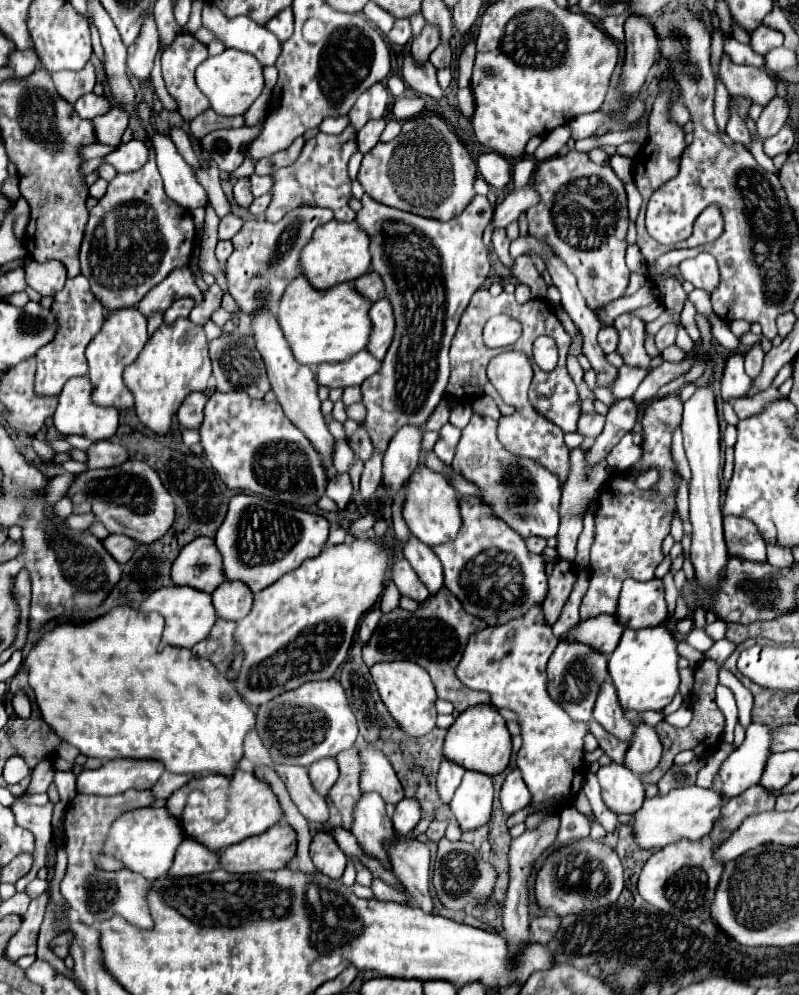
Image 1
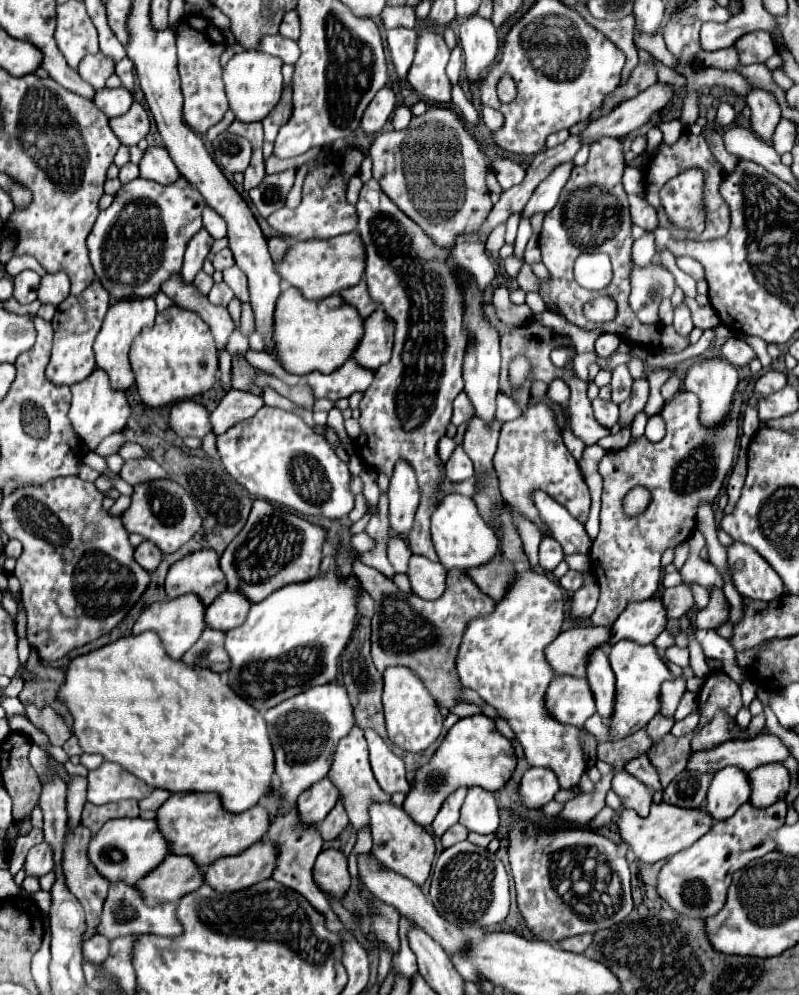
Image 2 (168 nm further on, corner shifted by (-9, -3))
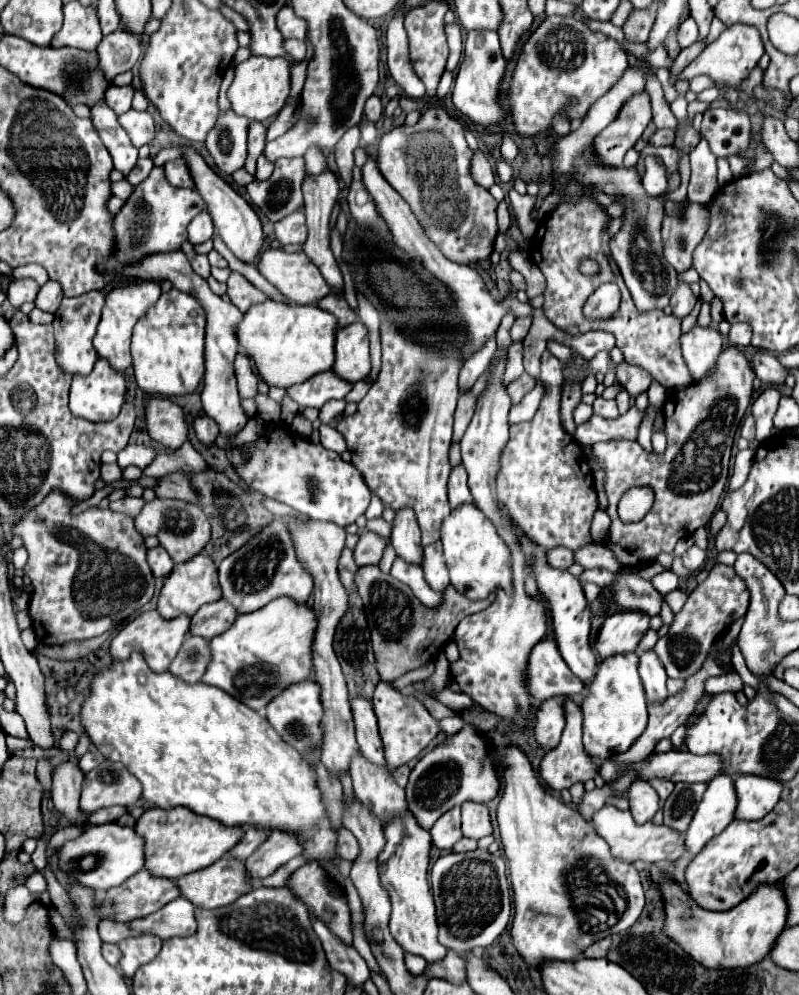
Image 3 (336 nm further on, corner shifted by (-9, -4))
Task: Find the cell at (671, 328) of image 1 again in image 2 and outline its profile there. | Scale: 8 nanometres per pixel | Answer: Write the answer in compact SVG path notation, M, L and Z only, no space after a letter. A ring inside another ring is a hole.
M680 304L680 306L674 310L674 324L672 324L672 326L674 326L676 332L678 332L680 336L684 336L684 338L692 332L694 324L692 324L692 320L690 320L690 310L688 310L684 304Z

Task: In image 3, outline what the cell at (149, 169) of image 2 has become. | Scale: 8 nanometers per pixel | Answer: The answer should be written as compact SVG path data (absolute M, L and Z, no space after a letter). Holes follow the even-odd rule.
M176 159L176 161L166 163L164 165L164 171L166 171L166 177L168 177L170 185L194 189L194 179L192 179L190 169L188 169L188 165L186 165L184 159Z

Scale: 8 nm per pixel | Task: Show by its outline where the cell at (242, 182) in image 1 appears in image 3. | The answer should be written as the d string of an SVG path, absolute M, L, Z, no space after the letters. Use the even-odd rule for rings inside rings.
M250 123L250 131L248 131L248 159L244 169L248 173L256 173L256 159L264 153L264 145L266 145L266 125L264 123Z

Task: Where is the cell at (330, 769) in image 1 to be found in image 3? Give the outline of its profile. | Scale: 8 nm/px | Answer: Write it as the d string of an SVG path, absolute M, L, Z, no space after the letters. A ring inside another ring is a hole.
M272 833L252 853L252 857L244 861L246 875L250 879L264 879L300 853L302 849L298 849L298 841L294 841L294 837L286 837L286 833Z

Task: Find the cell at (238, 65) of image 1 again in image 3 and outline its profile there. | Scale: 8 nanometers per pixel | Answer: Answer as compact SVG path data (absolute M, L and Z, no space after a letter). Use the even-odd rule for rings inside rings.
M252 55L244 63L236 65L236 75L228 89L232 111L236 115L242 115L242 117L248 117L250 121L260 121L260 123L276 117L282 111L288 95L290 95L290 65L284 57L270 59L262 55Z

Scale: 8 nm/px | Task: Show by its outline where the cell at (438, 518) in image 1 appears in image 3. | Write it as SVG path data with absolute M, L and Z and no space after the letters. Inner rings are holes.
M462 505L442 525L444 557L452 587L468 599L488 599L496 591L512 593L512 557L494 523L474 505Z

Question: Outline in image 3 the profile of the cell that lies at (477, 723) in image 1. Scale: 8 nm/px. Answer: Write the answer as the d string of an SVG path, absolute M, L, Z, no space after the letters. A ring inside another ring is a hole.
M464 725L456 735L446 737L416 763L406 785L406 801L408 809L418 817L418 823L430 829L452 807L464 801L488 803L498 795L498 789L498 773L482 735L474 725Z

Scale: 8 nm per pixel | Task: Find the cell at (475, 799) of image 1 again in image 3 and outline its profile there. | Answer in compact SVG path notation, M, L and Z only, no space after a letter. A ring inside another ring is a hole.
M472 801L462 805L462 835L470 839L480 839L490 833L492 833L492 823L488 807Z

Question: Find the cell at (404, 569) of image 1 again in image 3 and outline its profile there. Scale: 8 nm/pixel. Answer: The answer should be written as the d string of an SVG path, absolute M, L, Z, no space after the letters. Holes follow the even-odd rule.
M436 541L434 545L424 547L424 577L428 581L428 585L436 591L444 591L450 581L448 581L448 569L446 569L446 561L442 555L442 543Z

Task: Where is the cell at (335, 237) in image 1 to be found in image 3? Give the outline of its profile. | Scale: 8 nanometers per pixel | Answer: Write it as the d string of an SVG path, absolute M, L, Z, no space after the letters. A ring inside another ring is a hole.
M268 249L260 255L260 265L258 271L282 293L288 297L290 303L296 305L314 305L318 303L322 297L326 297L332 289L326 285L320 269L308 261L304 251L296 251L296 253L284 253L282 249Z

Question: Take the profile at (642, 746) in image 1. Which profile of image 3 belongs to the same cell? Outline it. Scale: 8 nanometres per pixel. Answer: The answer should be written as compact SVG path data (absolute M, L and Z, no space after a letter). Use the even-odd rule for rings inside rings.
M654 649L642 651L638 655L638 673L640 673L640 679L644 683L650 703L660 703L668 697L666 671L662 669L662 663L658 661L658 655L654 653Z

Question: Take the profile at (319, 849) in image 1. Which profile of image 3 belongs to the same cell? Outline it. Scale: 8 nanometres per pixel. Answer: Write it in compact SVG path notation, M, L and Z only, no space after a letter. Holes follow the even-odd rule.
M304 863L300 869L296 869L288 881L286 887L290 889L290 893L302 901L308 909L308 913L312 913L318 921L322 921L344 945L352 945L352 929L350 929L350 911L348 911L348 903L344 897L338 897L336 893L330 893L330 889L334 889L334 885L330 885L330 881L326 881L326 871L320 865L314 863Z

